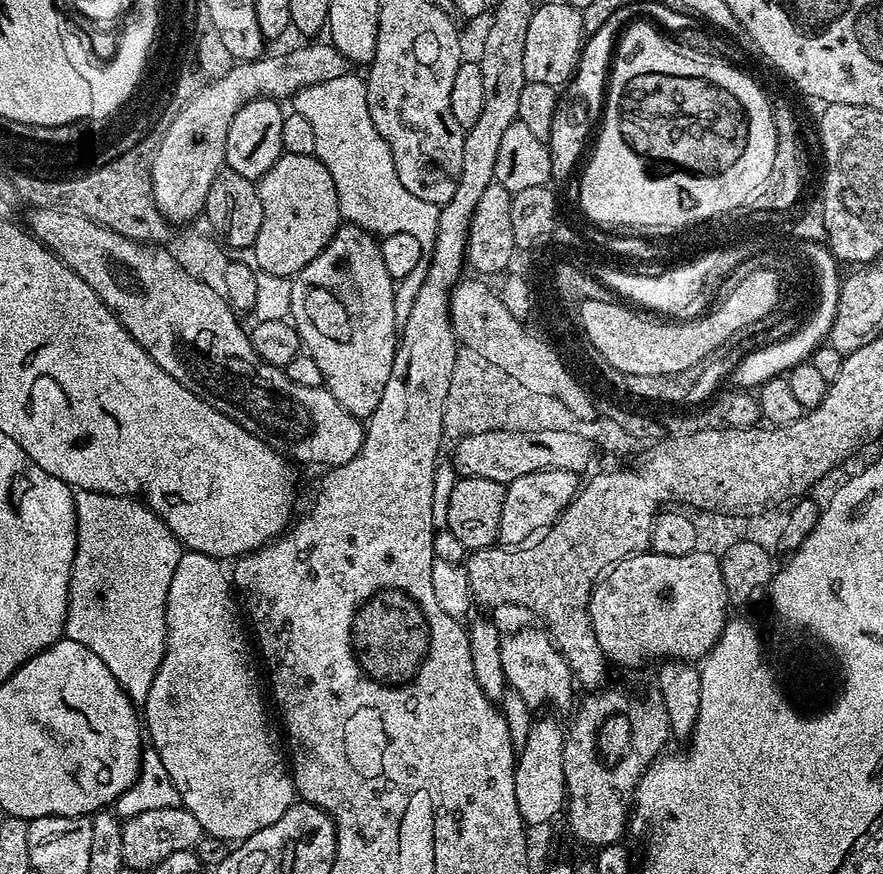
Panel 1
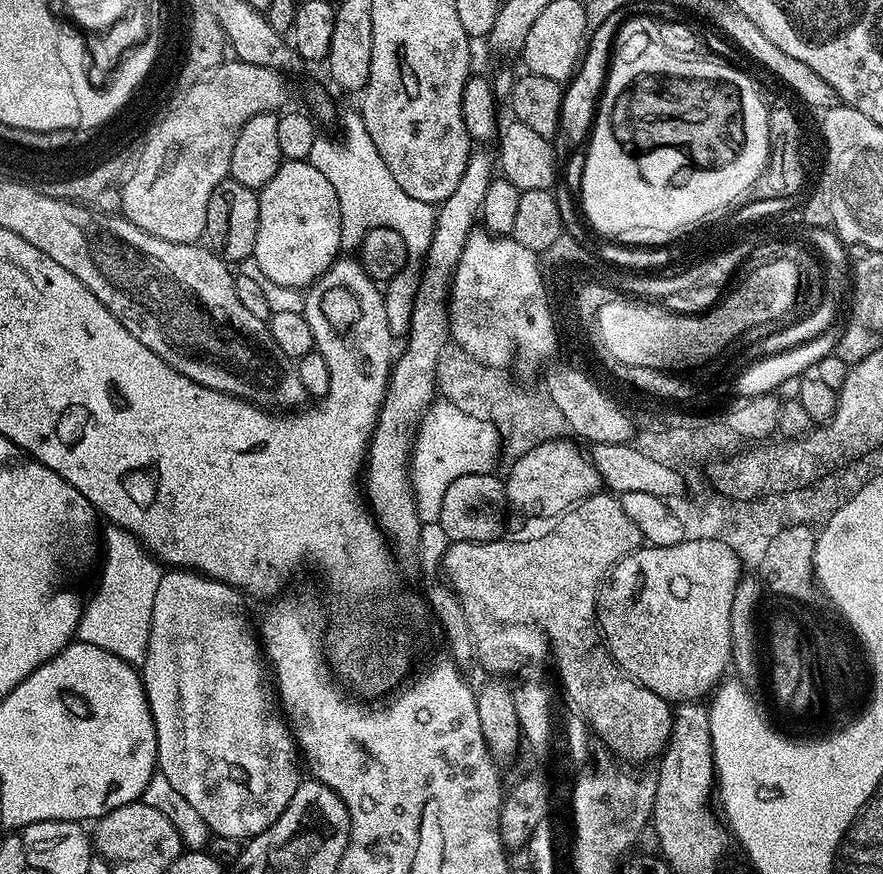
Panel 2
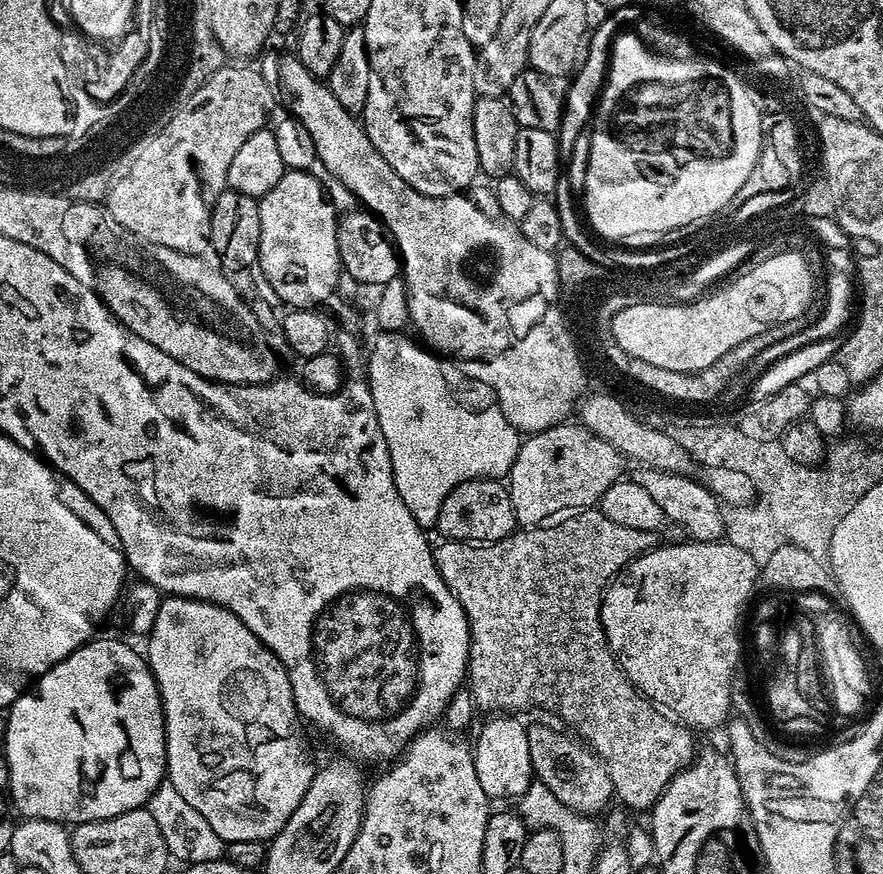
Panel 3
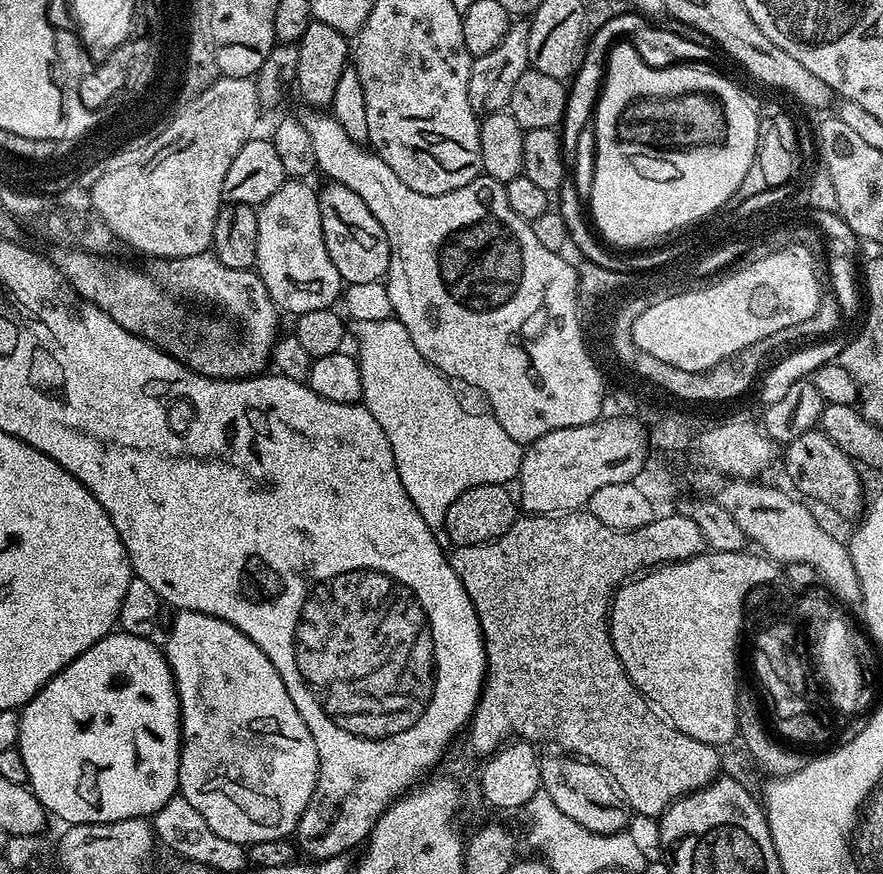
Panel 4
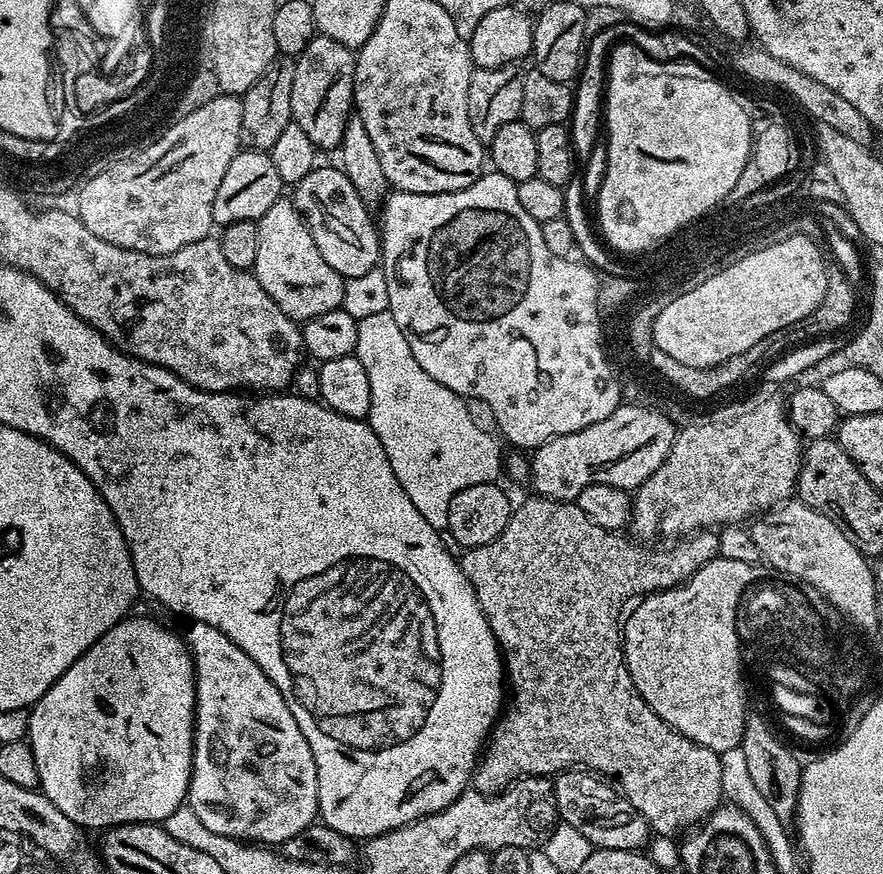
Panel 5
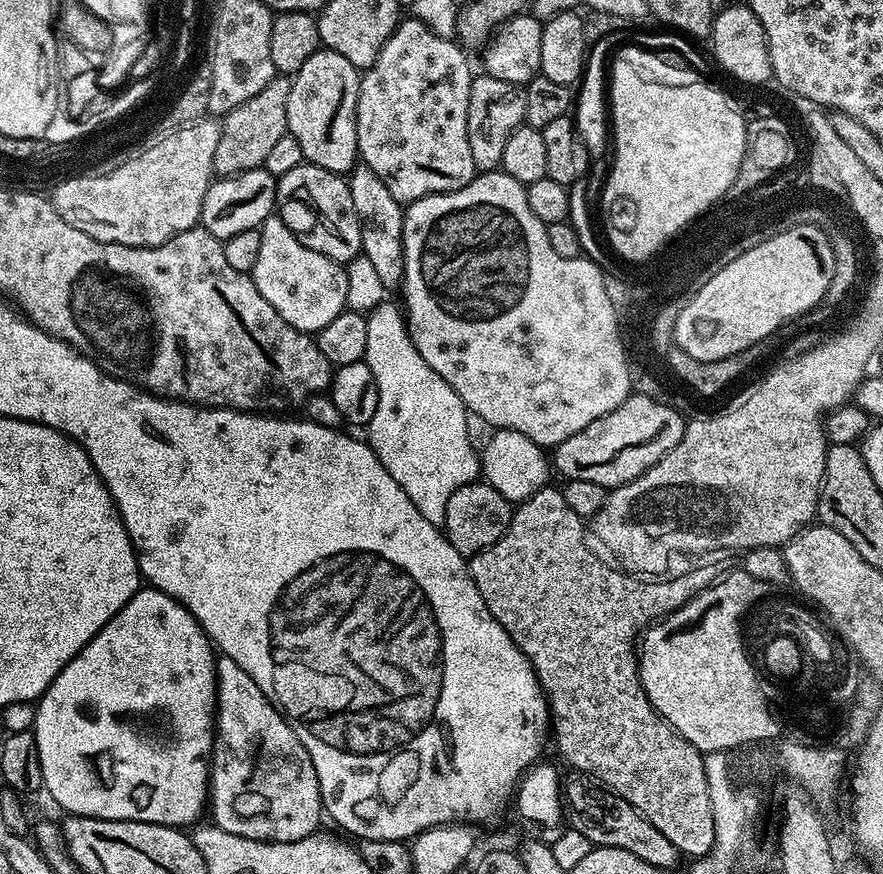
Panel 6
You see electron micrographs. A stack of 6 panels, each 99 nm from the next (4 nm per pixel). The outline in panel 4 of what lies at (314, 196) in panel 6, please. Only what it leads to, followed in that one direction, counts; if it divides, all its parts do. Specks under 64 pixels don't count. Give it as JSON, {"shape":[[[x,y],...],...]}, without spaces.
{"shape":[[[328,182],[325,185],[318,194],[323,240],[330,254],[330,262],[338,266],[341,281],[345,285],[383,281],[388,275],[388,263],[392,257],[386,230],[382,230],[378,218],[370,214],[370,206],[366,206],[366,202],[362,202],[362,198],[354,194],[354,190],[335,182]]]}

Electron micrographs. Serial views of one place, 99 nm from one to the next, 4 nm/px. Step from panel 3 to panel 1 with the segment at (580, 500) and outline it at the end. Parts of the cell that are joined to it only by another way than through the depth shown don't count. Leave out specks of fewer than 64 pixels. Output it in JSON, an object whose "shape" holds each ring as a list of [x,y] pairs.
{"shape":[[[539,468],[534,474],[522,474],[522,478],[514,478],[514,482],[510,482],[504,490],[499,543],[505,549],[527,545],[528,536],[535,537],[552,527],[581,487],[582,480],[577,473],[558,468]]]}

